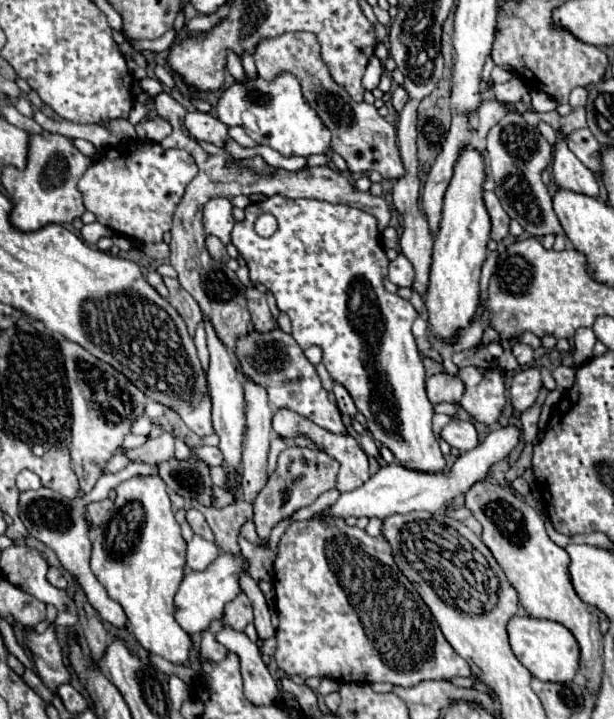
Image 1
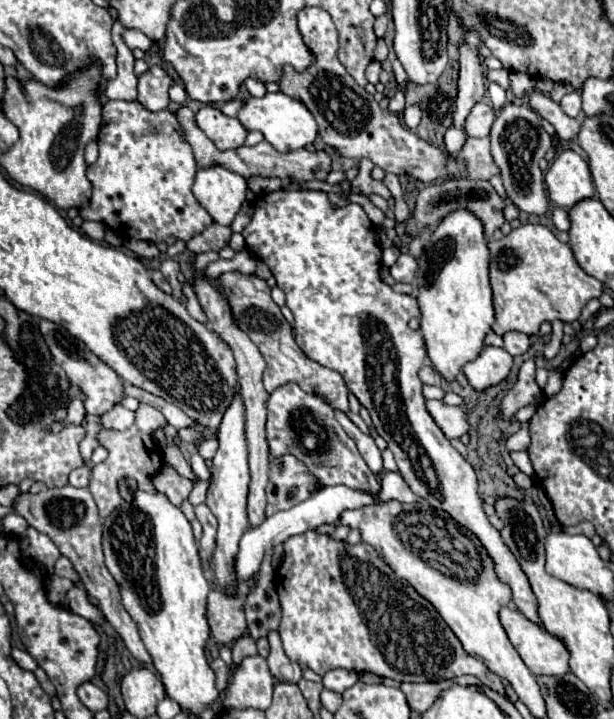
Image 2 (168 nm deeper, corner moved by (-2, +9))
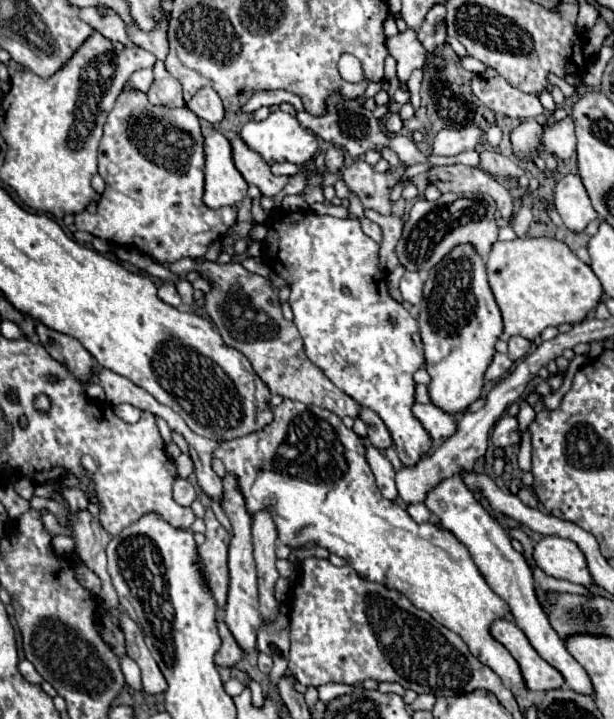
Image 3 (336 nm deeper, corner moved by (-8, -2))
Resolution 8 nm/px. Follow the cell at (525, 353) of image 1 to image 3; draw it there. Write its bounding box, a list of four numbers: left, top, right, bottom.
[507,335,531,361]

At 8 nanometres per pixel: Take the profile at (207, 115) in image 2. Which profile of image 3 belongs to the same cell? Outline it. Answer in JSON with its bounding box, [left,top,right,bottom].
[231,139,289,197]

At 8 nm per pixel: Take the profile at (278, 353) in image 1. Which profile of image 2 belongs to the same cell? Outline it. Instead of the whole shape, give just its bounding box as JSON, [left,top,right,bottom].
[335,410,383,474]

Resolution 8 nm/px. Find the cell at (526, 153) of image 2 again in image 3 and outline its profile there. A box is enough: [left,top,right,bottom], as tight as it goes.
[511,119,541,159]

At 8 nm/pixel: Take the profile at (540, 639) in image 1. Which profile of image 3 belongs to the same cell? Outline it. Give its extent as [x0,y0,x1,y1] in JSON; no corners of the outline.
[491,619,565,691]

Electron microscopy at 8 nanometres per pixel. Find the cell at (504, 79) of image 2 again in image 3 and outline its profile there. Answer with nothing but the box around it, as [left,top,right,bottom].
[471,67,543,119]

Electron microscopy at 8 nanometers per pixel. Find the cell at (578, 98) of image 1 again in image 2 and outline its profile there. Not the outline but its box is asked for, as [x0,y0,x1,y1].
[561,90,581,116]

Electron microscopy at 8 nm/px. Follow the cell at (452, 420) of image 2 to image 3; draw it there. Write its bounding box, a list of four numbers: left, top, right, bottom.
[413,403,457,439]

